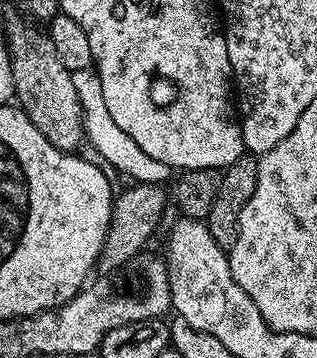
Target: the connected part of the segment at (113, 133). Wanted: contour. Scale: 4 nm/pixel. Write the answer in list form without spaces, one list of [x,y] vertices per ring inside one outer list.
[[[86,67],[80,71],[73,71],[71,76],[73,77],[73,89],[77,89],[77,97],[81,101],[83,110],[83,133],[89,147],[91,143],[92,149],[100,155],[98,158],[108,168],[116,167],[121,174],[128,175],[135,183],[166,184],[166,179],[172,178],[172,168],[165,166],[161,161],[153,161],[153,157],[149,157],[149,153],[145,153],[145,149],[141,149],[141,145],[137,145],[137,141],[133,141],[129,133],[125,133],[125,129],[118,127],[117,121],[113,121],[109,108],[105,105],[105,93],[101,93],[98,71]]]

